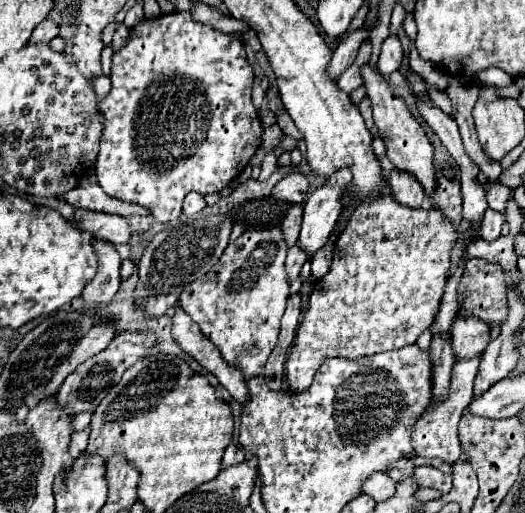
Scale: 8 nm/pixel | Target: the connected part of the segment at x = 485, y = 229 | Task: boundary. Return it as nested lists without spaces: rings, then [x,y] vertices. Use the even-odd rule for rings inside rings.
[[[487,209],[485,217],[483,217],[483,223],[481,223],[479,237],[485,239],[485,241],[495,241],[501,235],[501,225],[503,223],[505,223],[505,215],[501,215],[493,209]]]

